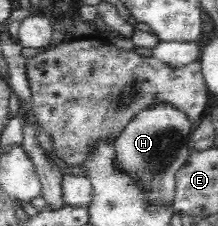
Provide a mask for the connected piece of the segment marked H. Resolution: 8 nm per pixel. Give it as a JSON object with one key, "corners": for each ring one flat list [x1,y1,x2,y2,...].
{"corners":[[156,104,135,114,114,141,114,149,118,149,122,166,126,166,126,170,134,170,138,178,146,178,146,182,149,182,149,190,146,190,149,206,173,208,176,173,186,164,192,151,189,142,190,124,184,111,169,104]]}

